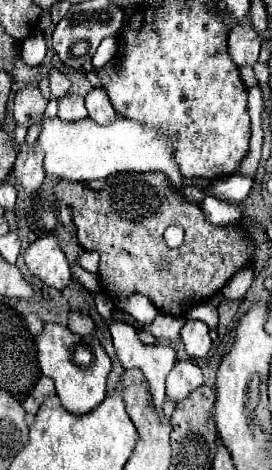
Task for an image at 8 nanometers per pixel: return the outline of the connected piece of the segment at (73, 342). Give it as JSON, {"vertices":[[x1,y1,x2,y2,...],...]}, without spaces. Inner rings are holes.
{"vertices":[[46,324,44,332,36,338,38,348,38,362,44,376,52,378,56,384,56,396,60,398,62,406,72,414,88,414,92,412,106,396,106,376,110,372,110,358,106,350,102,348,100,340,96,336,80,336,70,332,66,326,60,324],[86,344,86,348,92,354,90,366,76,366,74,352,78,346]]}

